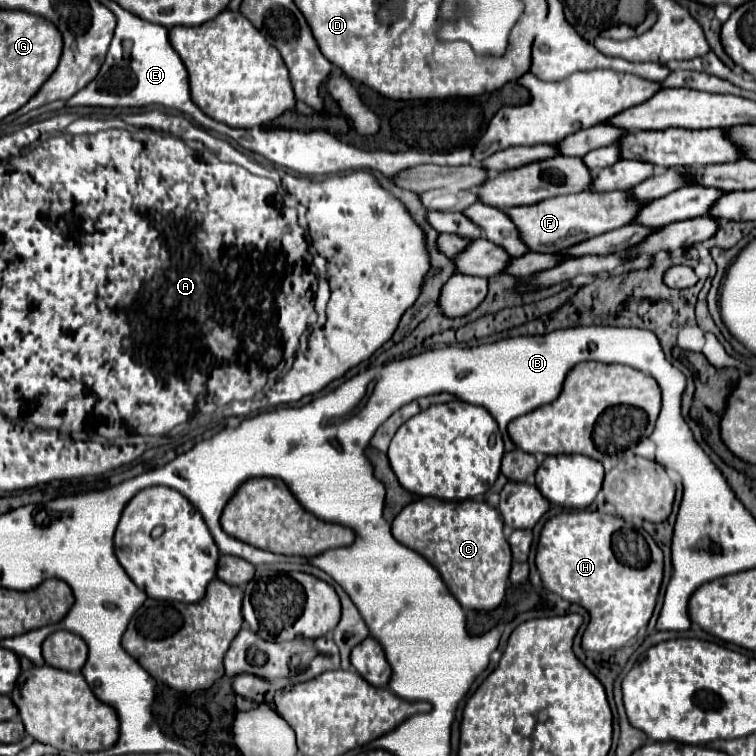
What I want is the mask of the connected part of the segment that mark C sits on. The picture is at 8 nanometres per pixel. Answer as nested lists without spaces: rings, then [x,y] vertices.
[[[421,498],[407,504],[393,520],[393,536],[407,548],[417,548],[417,552],[437,568],[463,608],[493,610],[503,602],[513,556],[497,508],[483,500],[447,502]]]

